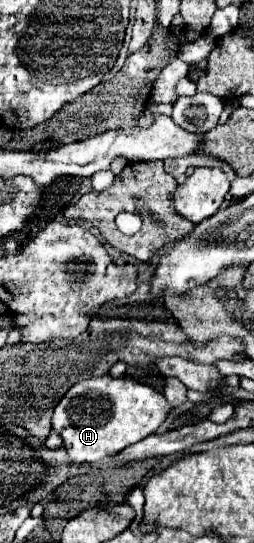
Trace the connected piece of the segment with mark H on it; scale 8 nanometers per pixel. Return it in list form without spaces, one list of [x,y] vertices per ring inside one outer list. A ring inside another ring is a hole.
[[[110,374],[92,376],[92,378],[86,378],[78,384],[74,384],[64,394],[64,398],[58,402],[58,406],[54,408],[54,414],[52,414],[52,430],[62,436],[70,462],[74,462],[74,464],[98,462],[98,458],[110,458],[110,456],[118,454],[122,448],[154,434],[168,412],[170,412],[170,404],[166,402],[166,398],[162,394],[158,394],[156,390],[152,390],[150,386],[138,384],[130,378],[112,378]]]

